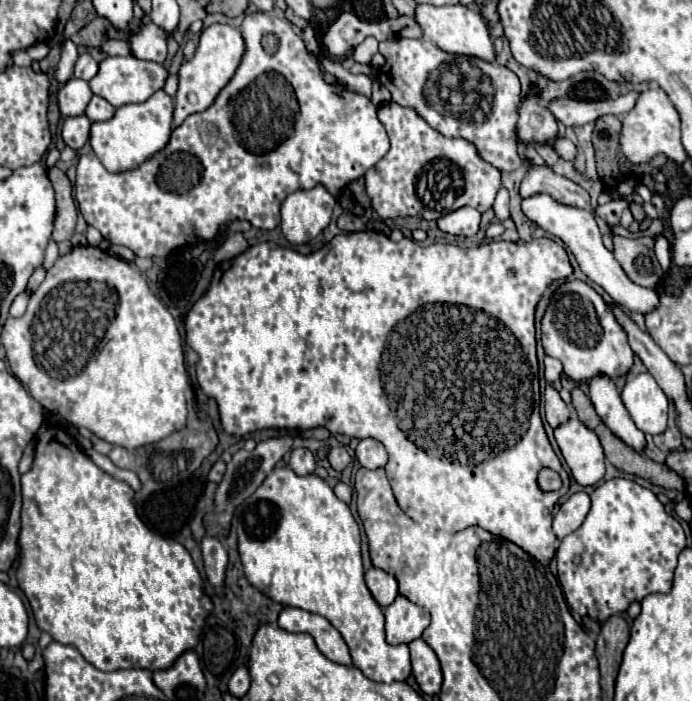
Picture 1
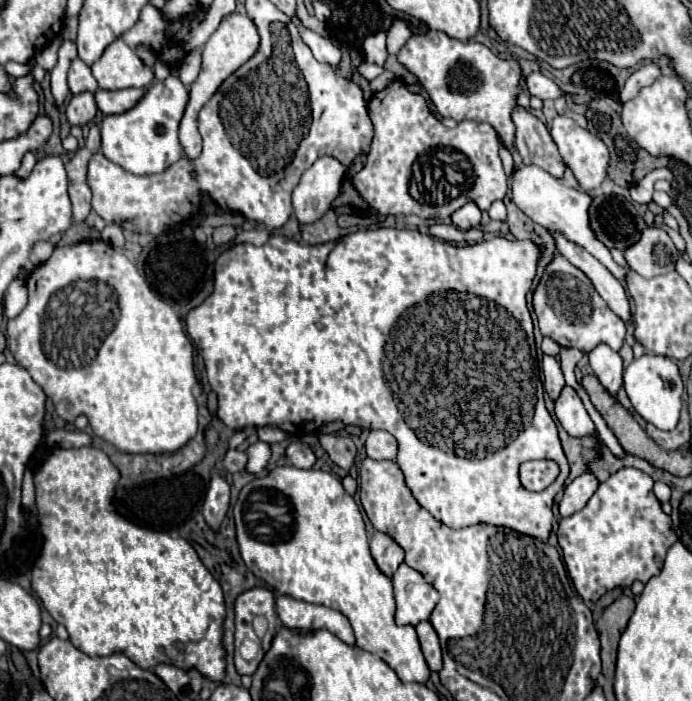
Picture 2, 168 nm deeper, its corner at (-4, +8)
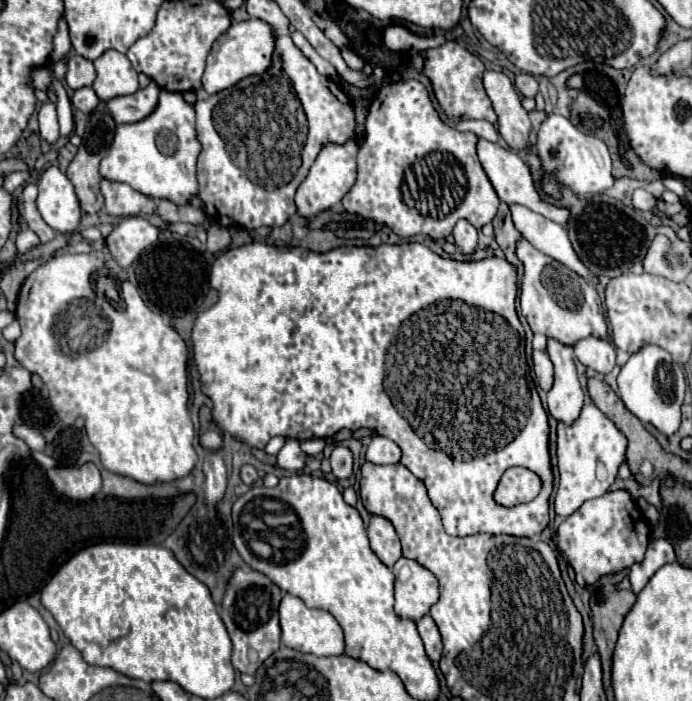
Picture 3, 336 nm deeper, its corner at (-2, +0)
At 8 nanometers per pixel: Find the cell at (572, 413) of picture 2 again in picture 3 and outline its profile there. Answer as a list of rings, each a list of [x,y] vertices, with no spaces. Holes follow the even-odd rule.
[[[549,338],[547,352],[555,366],[555,384],[547,392],[549,414],[557,422],[571,426],[579,418],[583,408],[583,392],[573,364],[573,348]]]

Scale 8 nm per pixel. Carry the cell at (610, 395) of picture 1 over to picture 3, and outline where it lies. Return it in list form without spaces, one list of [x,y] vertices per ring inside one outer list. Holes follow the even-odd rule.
[[[589,336],[585,340],[579,340],[573,348],[579,362],[601,376],[609,374],[615,368],[615,348],[607,340],[597,340]]]

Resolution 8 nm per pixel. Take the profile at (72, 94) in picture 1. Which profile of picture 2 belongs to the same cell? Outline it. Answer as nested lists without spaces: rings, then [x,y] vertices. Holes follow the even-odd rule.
[[[75,58],[69,68],[69,90],[71,94],[81,94],[85,90],[95,92],[97,90],[97,80],[91,74],[91,68],[83,64],[83,60]]]

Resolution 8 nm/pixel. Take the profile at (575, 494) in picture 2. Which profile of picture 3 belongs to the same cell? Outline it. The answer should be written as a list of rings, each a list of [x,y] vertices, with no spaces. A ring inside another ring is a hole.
[[[587,404],[581,410],[577,424],[557,428],[557,458],[559,458],[559,488],[555,496],[555,512],[563,518],[571,516],[585,500],[603,496],[613,480],[617,468],[625,460],[627,440],[615,424],[595,406]]]

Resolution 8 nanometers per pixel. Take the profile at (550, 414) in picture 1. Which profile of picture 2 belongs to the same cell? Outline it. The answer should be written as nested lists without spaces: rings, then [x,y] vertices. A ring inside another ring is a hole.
[[[545,354],[545,356],[543,356],[543,366],[541,366],[541,370],[543,370],[543,376],[545,376],[545,380],[543,380],[545,392],[551,396],[551,400],[557,400],[561,388],[565,386],[565,378],[563,378],[563,372],[561,372],[561,368],[559,368],[557,358]]]

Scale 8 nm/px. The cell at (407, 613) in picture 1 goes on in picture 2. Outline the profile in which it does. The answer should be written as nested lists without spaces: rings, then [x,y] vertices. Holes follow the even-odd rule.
[[[403,562],[393,574],[393,584],[395,584],[395,600],[397,600],[395,622],[399,626],[405,624],[417,626],[423,620],[429,620],[439,600],[439,594],[431,584],[423,580],[421,572],[409,568]]]

